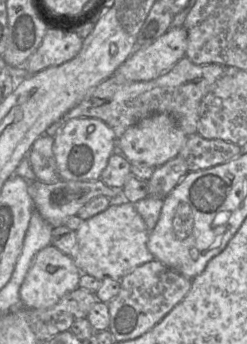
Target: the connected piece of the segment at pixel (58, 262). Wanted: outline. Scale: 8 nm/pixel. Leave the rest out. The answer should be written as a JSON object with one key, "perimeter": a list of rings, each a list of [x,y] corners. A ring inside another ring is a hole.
{"perimeter":[[[53,244],[46,246],[35,255],[20,287],[21,306],[38,309],[55,305],[66,294],[79,287],[81,275],[71,255],[63,253]]]}

